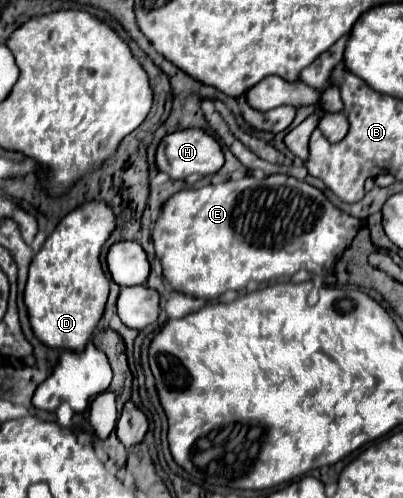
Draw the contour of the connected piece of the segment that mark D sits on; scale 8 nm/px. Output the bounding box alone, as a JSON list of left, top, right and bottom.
[24,200,116,350]

